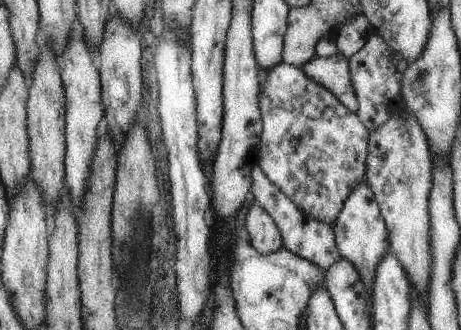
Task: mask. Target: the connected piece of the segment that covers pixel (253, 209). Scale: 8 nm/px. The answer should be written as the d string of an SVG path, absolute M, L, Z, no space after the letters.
M254 202L245 216L250 245L259 254L274 253L282 246L282 238L273 219Z

